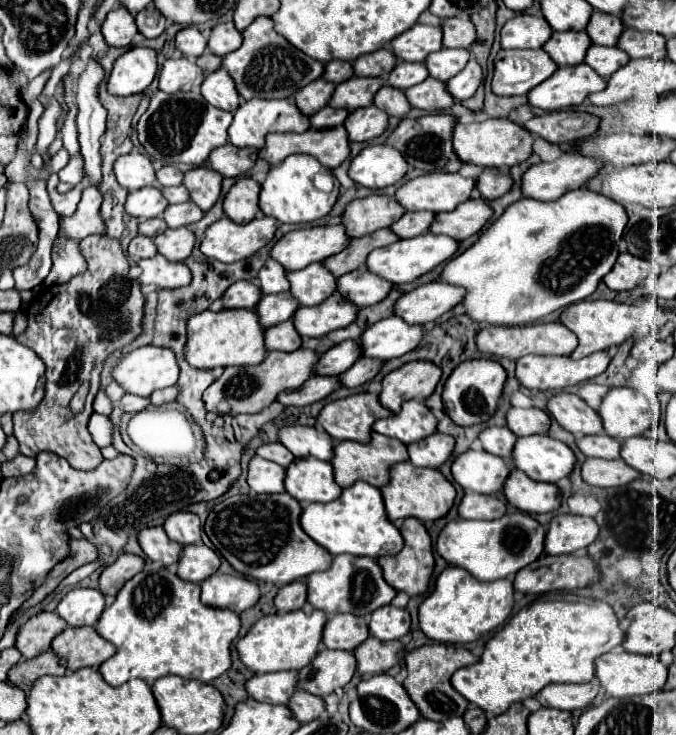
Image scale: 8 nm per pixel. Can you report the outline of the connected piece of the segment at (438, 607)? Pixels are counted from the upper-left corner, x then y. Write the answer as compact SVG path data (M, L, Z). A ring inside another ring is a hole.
M447 566L437 576L433 592L419 604L419 628L427 638L435 642L467 644L503 624L511 612L511 606L513 606L511 578L479 582L473 576L469 576L467 570Z

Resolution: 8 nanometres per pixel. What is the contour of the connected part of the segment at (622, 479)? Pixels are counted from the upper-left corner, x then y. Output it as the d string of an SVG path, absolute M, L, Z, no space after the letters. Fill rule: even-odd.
M585 458L581 466L581 478L591 486L611 488L623 486L631 480L639 478L639 472L629 468L621 458L617 460L603 460L603 458Z

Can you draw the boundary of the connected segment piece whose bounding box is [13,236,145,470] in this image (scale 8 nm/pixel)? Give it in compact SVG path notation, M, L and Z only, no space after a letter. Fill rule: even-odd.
M87 236L81 240L79 250L87 262L87 270L65 284L53 284L39 290L27 308L25 332L15 336L17 342L35 350L45 362L47 382L45 398L35 412L15 412L13 422L21 454L35 458L39 452L51 450L65 458L75 470L93 470L103 462L99 448L87 432L87 420L93 414L91 402L99 390L99 374L105 358L115 348L123 348L141 334L145 296L137 290L135 282L133 286L129 282L129 264L117 240ZM85 380L89 380L89 396L85 408L73 416L73 412L69 412L69 400Z

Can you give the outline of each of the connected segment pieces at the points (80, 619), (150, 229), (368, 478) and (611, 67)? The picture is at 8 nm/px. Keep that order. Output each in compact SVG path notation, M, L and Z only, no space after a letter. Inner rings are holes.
M91 588L69 590L57 606L57 614L69 626L93 626L103 610L105 610L105 598L101 596L99 590Z
M151 218L151 220L139 220L139 234L155 238L157 234L165 232L167 224L161 218Z
M373 432L369 444L359 444L359 442L339 442L339 444L335 444L331 466L333 466L335 480L341 488L347 488L357 480L363 480L363 482L369 482L375 488L381 488L389 482L389 468L397 462L403 462L403 460L407 460L407 446L405 444Z
M591 46L585 54L585 64L589 64L603 78L609 78L613 72L617 72L627 62L629 62L629 56L615 46L613 48Z

